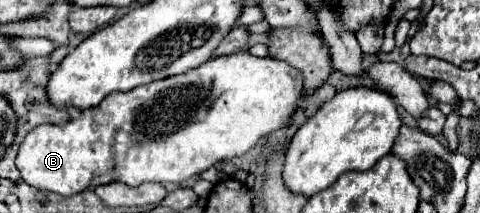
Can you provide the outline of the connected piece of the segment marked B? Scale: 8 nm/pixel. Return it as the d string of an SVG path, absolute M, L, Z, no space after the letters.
M250 51L220 55L178 77L166 77L126 93L112 93L102 105L84 109L78 119L64 125L40 125L32 129L20 145L16 163L28 185L60 195L76 195L112 181L122 181L130 187L146 181L182 183L220 161L248 153L262 137L288 127L302 97L302 75L286 61L254 57Z

